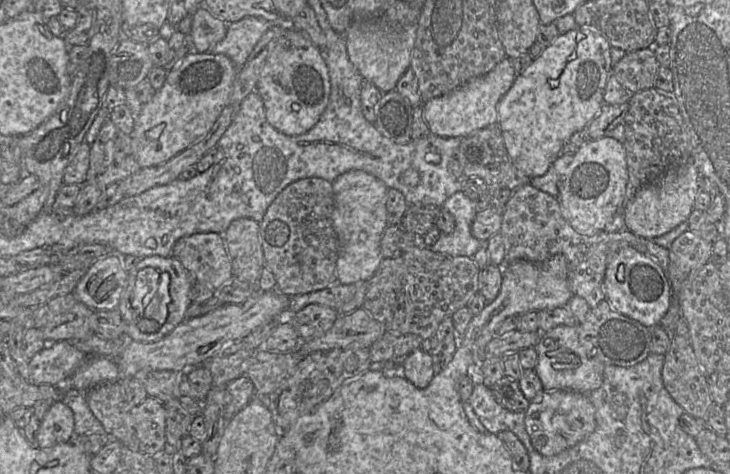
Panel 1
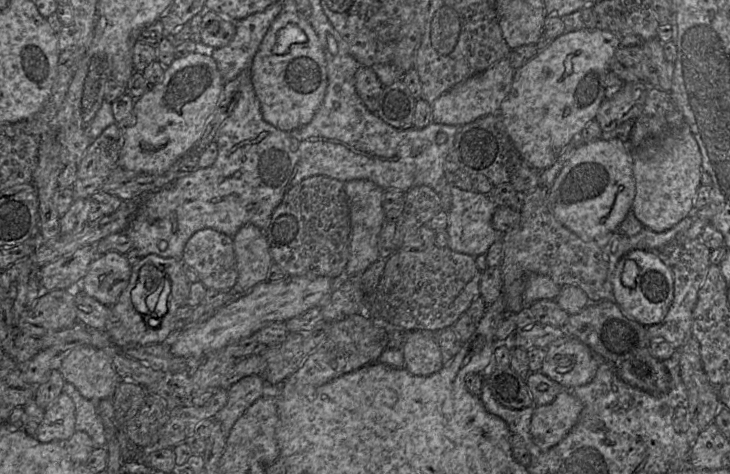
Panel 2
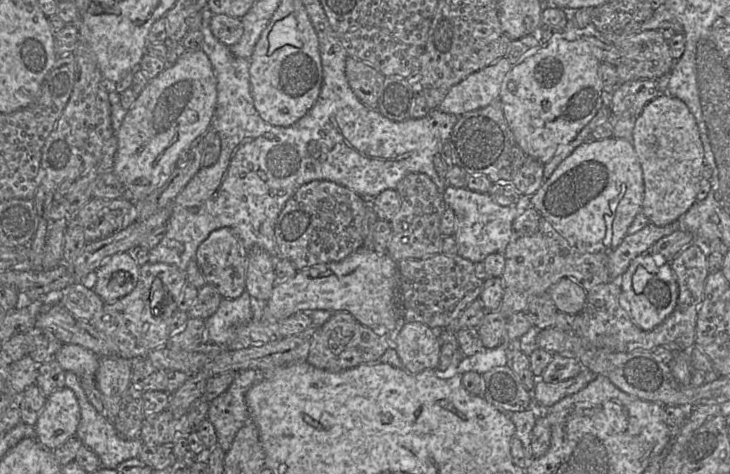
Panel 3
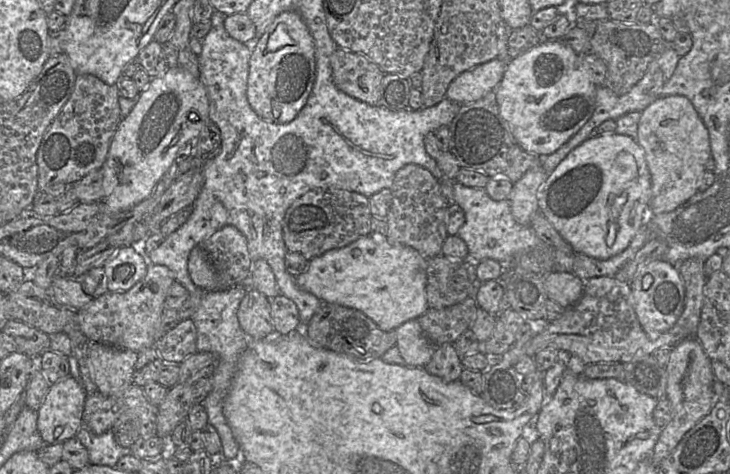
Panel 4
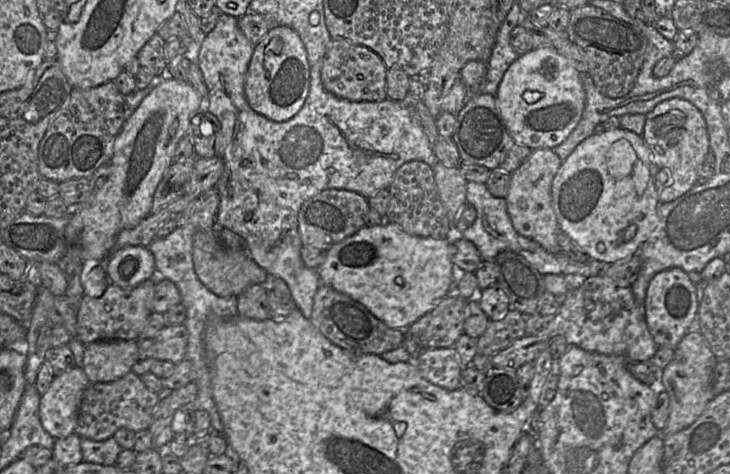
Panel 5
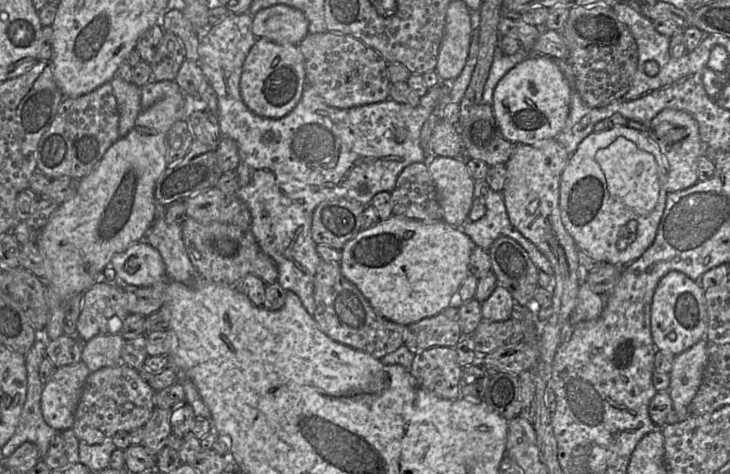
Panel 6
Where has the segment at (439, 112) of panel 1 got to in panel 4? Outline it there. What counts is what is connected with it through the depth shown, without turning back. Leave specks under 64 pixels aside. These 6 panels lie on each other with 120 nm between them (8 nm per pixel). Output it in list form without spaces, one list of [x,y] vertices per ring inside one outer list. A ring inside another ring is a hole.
[[[496,58],[462,72],[449,85],[446,98],[461,105],[483,98],[498,87],[507,62]]]

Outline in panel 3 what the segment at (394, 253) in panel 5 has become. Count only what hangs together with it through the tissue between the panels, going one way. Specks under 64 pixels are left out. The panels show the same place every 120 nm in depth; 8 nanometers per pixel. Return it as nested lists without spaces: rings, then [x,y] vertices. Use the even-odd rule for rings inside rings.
[[[363,245],[340,261],[316,264],[297,271],[287,280],[278,281],[265,308],[277,321],[297,312],[349,312],[379,334],[394,332],[403,323],[398,305],[398,262],[388,253],[378,254]]]

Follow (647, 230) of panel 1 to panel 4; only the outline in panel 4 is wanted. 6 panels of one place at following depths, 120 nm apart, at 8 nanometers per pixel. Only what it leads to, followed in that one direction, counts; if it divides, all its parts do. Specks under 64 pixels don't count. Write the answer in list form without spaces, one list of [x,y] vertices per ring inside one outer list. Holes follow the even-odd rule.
[[[670,95],[647,106],[641,112],[636,141],[644,150],[651,176],[649,210],[652,215],[671,212],[698,192],[711,150],[708,130],[689,99]]]

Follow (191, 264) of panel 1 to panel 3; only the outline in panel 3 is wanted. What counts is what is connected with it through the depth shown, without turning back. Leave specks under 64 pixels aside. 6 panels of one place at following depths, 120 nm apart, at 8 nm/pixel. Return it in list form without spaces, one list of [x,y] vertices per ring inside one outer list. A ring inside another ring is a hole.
[[[222,227],[213,230],[201,242],[195,252],[197,262],[206,283],[215,287],[223,298],[234,299],[245,290],[245,274],[248,250],[230,228]]]

